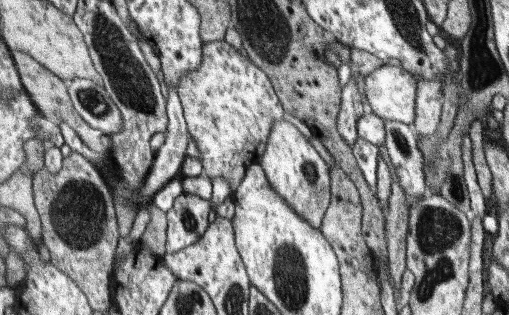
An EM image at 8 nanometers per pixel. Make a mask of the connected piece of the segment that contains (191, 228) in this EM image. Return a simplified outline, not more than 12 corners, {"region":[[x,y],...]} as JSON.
{"region":[[183,193],[166,212],[166,252],[209,230],[210,202]]}

